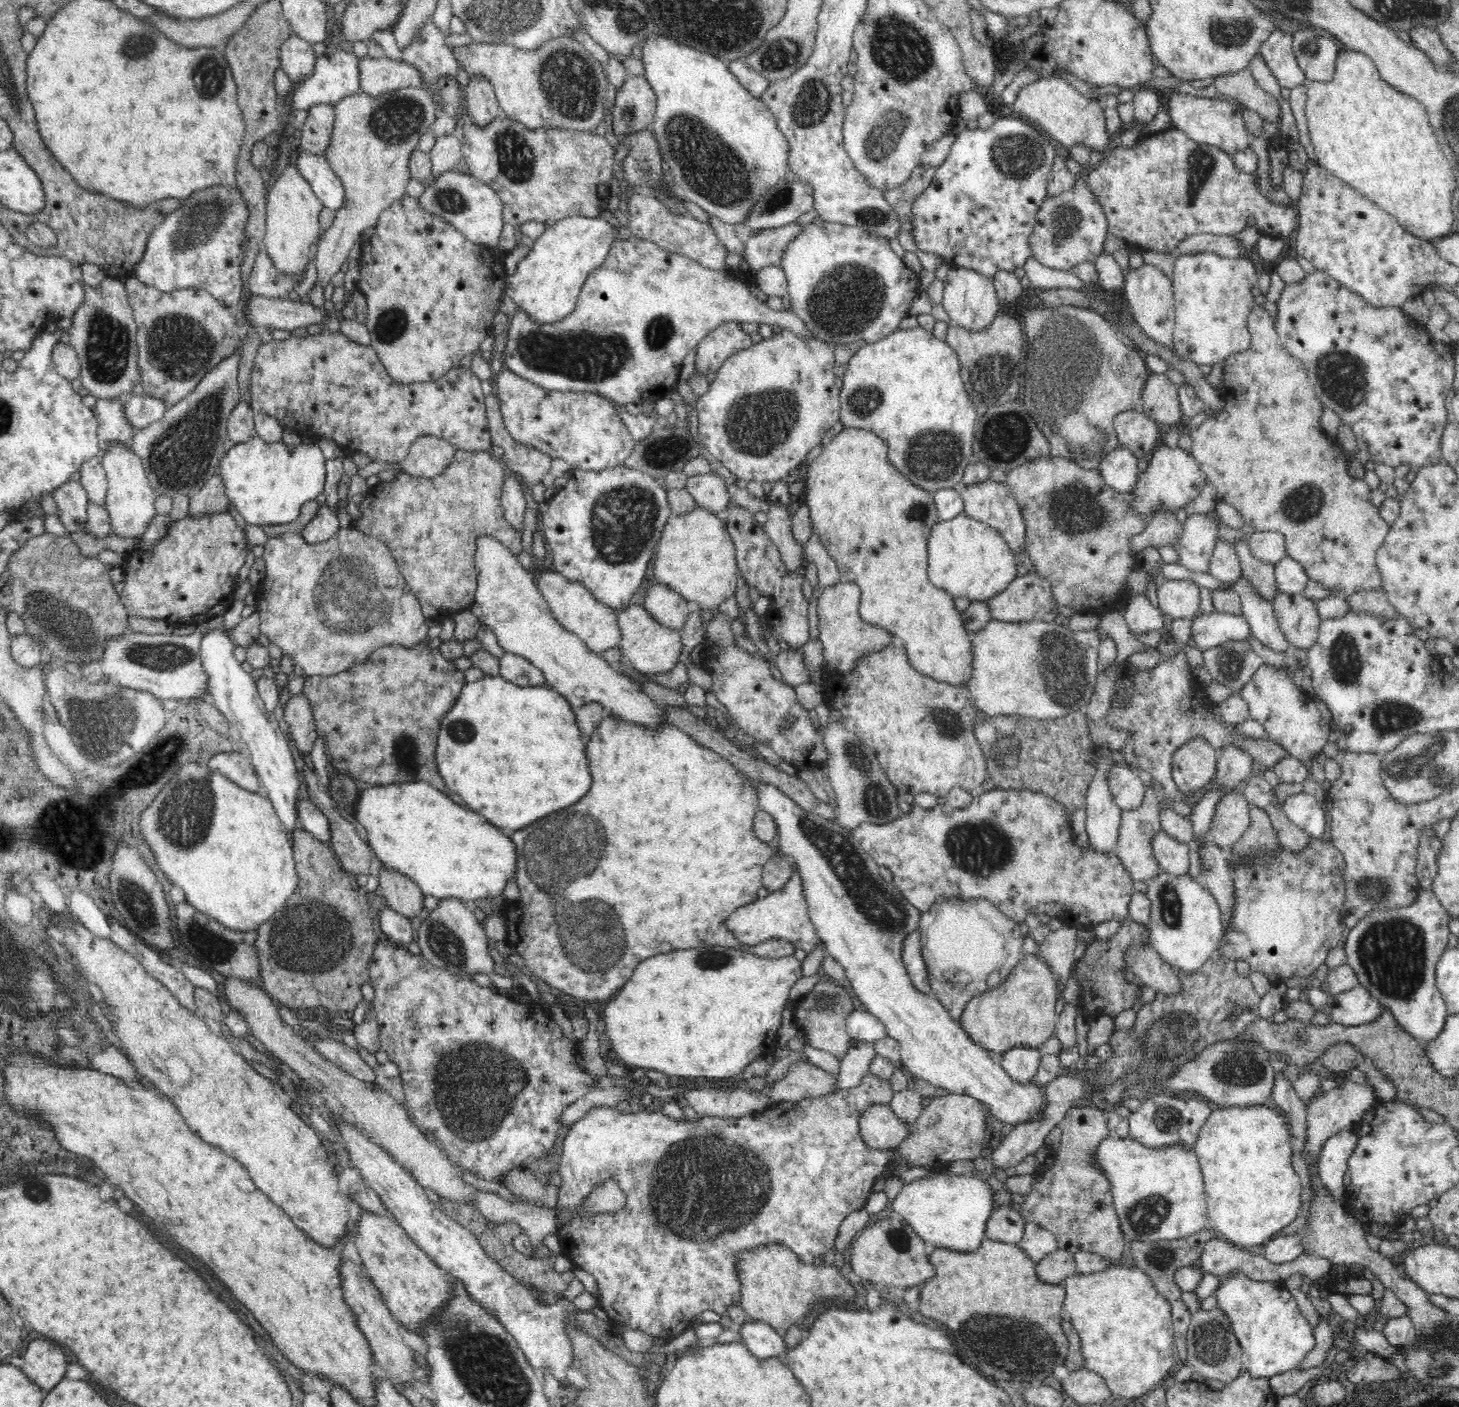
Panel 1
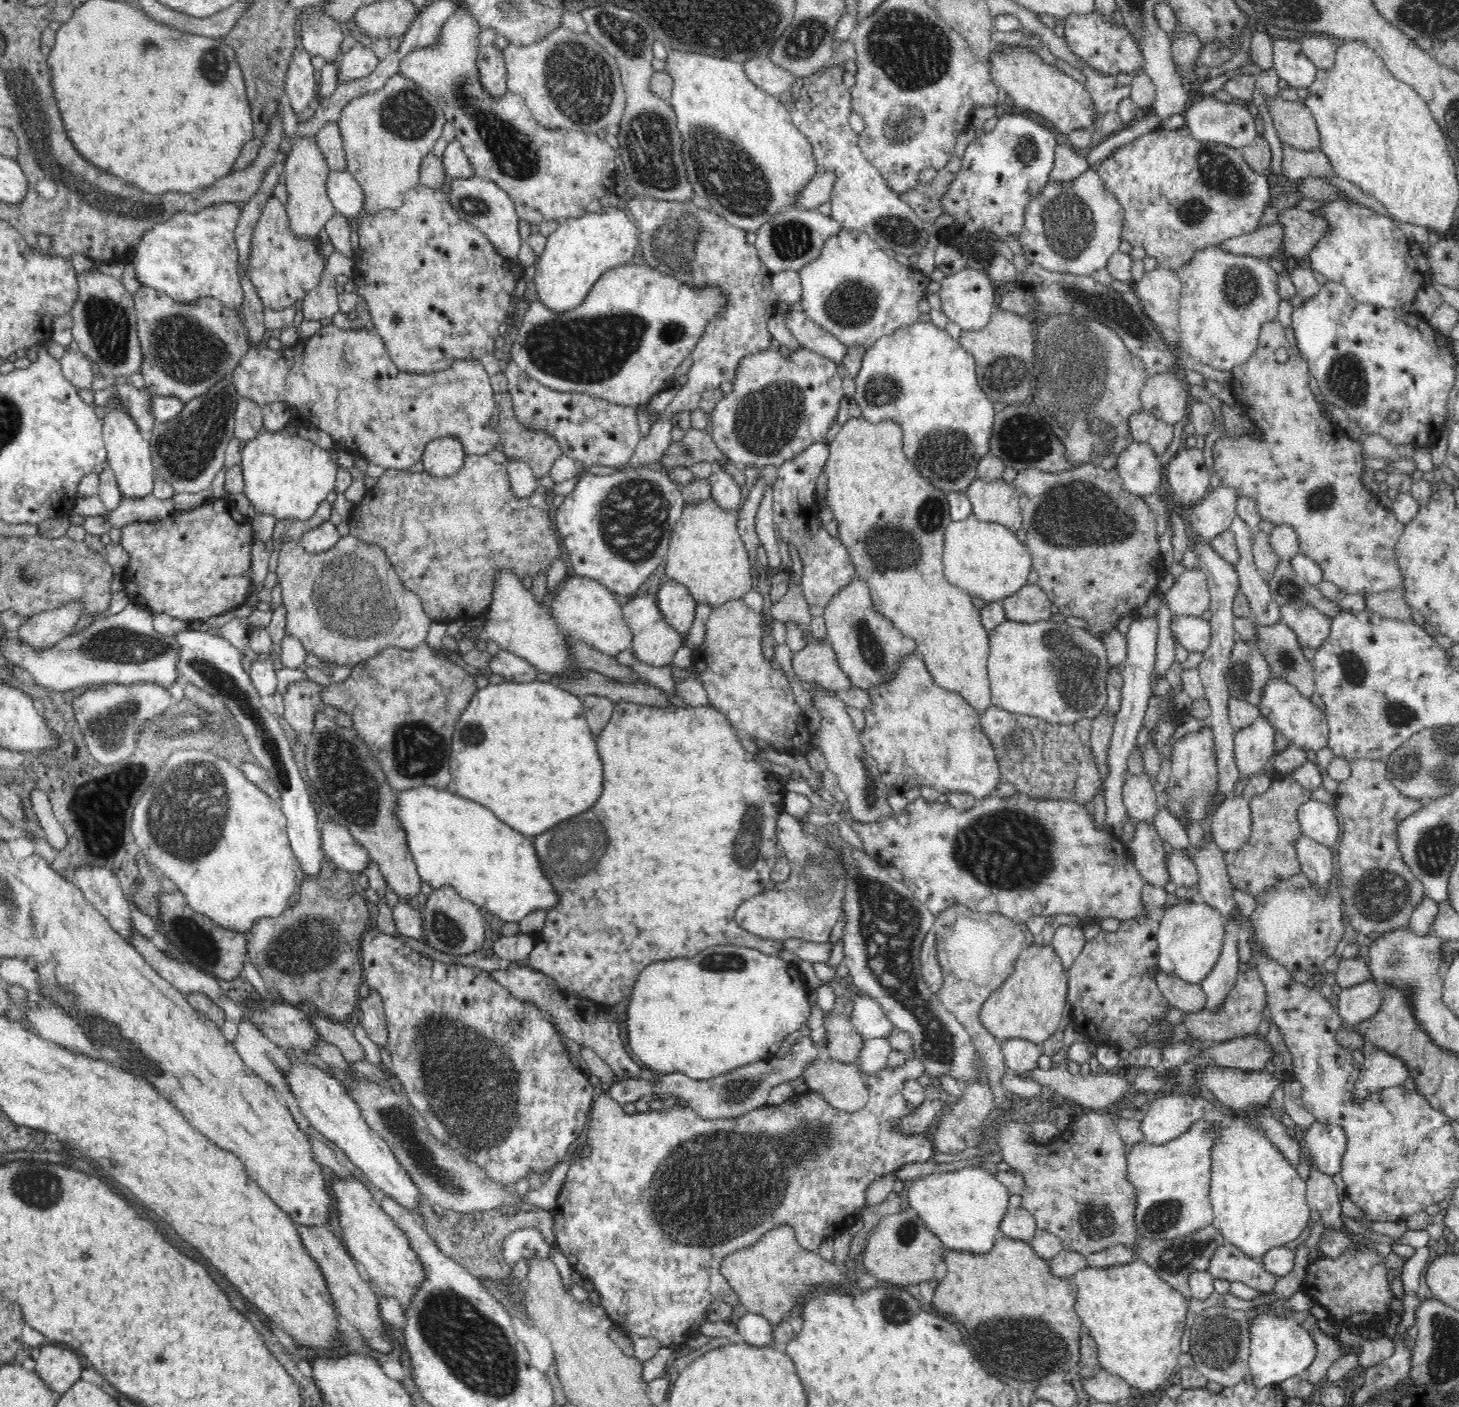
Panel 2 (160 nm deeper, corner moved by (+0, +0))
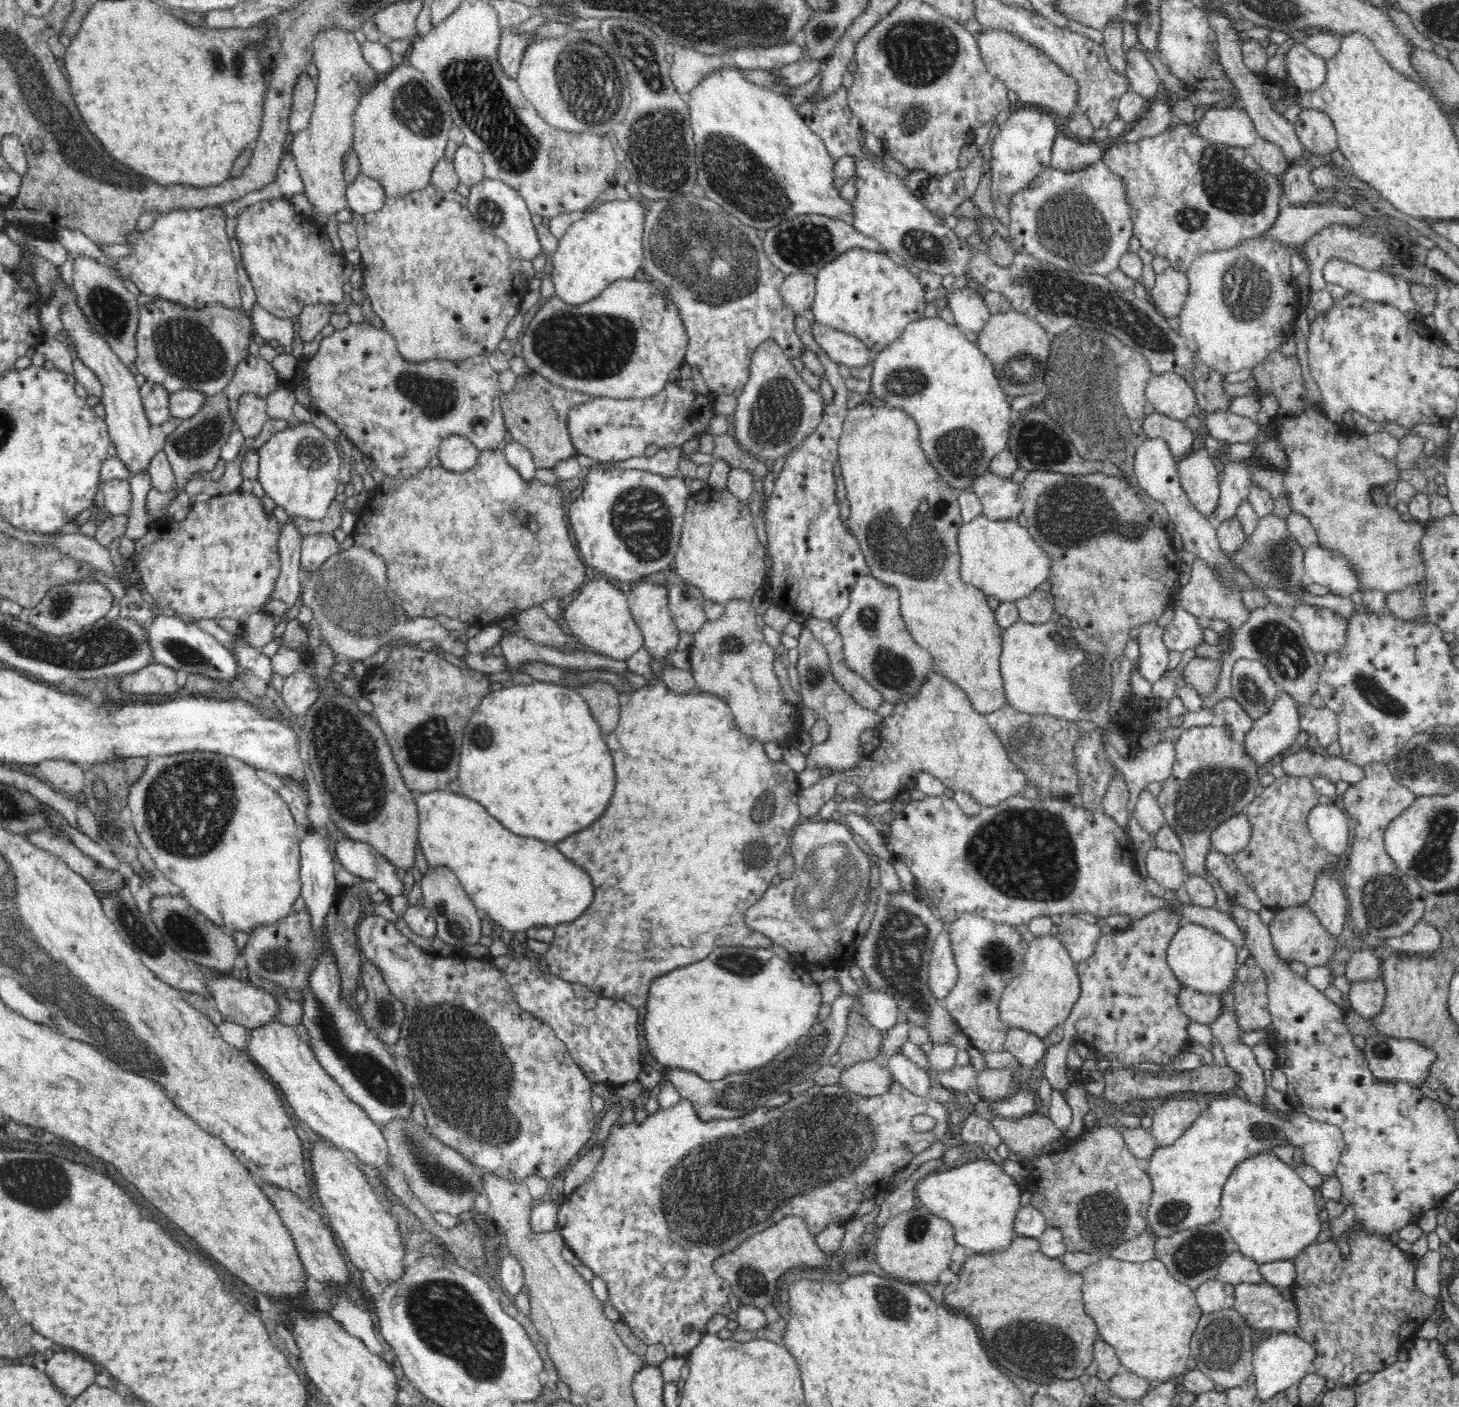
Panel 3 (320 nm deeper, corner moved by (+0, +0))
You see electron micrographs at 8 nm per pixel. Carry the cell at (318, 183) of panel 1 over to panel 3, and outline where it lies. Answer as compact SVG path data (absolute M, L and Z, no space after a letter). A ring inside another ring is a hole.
M362 173L356 180L347 182L344 198L347 208L356 216L379 212L388 199L384 195L384 187L380 187L380 183Z

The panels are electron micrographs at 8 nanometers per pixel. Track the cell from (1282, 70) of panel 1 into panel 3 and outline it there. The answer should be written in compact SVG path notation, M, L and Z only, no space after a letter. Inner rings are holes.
M1295 43L1285 58L1288 78L1300 94L1313 92L1324 84L1327 76L1325 60L1312 53L1305 43Z

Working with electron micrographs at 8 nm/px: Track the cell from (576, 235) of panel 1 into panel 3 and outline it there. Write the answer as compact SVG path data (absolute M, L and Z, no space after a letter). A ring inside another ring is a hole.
M638 199L613 200L597 203L592 209L586 210L582 220L572 223L562 240L558 240L558 246L554 256L550 255L551 279L554 280L555 294L562 306L577 306L584 304L598 296L608 284L612 284L618 278L630 280L640 268L644 256L642 234L644 234L644 205Z

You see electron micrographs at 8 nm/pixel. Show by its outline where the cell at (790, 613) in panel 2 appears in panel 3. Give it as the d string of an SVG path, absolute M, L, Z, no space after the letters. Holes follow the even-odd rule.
M804 623L801 625L798 646L799 659L796 668L801 684L799 691L802 695L803 706L814 709L818 716L827 720L828 724L827 740L820 740L820 744L812 743L808 752L803 754L804 760L807 760L809 769L827 767L830 770L840 771L840 773L851 771L854 767L859 767L859 764L864 760L860 734L866 728L870 728L870 730L878 728L883 723L884 717L858 704L846 689L834 680L831 660L826 649L822 647L822 643L811 633L807 625Z

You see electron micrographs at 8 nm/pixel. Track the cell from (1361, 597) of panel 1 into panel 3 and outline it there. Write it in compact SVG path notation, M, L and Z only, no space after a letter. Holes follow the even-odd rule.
M1417 584L1388 593L1384 598L1385 612L1406 621L1415 621L1422 612L1422 593Z

